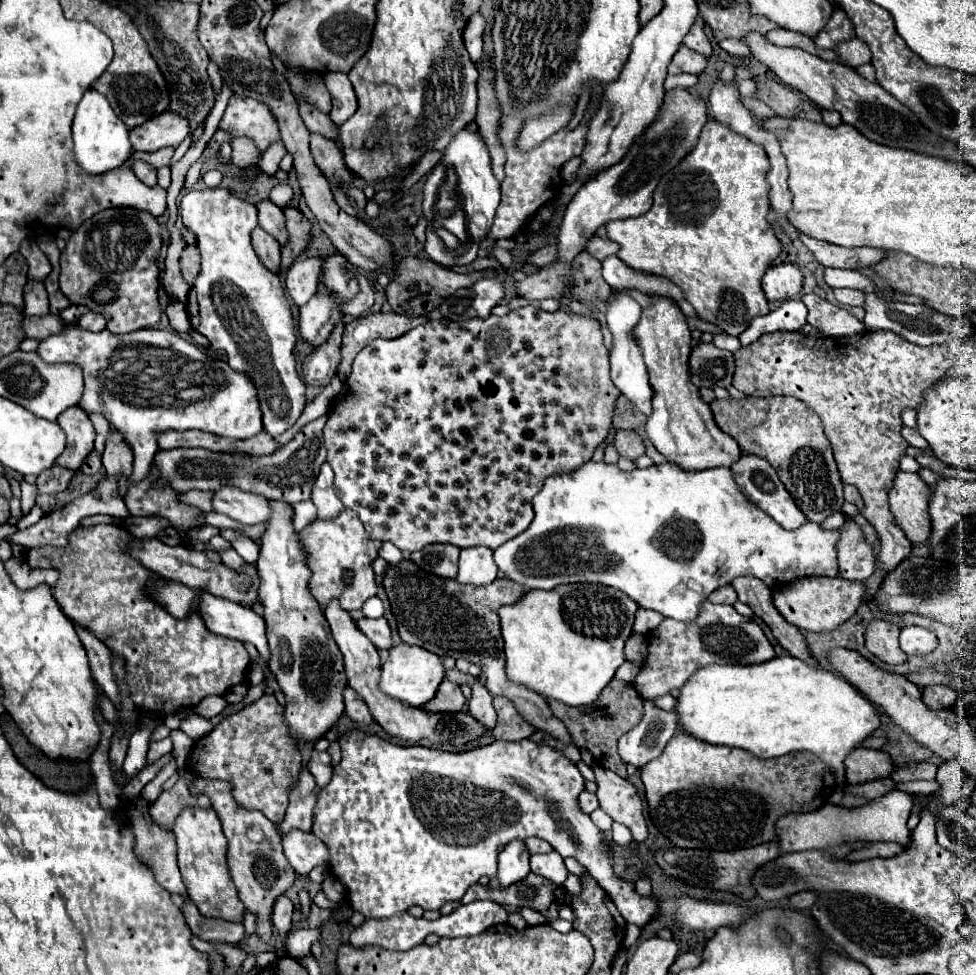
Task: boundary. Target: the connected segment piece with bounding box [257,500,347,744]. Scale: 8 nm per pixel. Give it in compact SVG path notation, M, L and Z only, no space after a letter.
M271 500L269 506L273 514L267 520L257 560L261 580L259 602L263 604L271 650L269 670L275 674L277 684L285 694L283 718L289 736L297 744L307 744L323 738L345 714L343 690L347 688L347 676L343 654L331 636L319 602L309 590L311 570L307 566L307 552L301 544L301 536L293 526L293 506L283 500Z

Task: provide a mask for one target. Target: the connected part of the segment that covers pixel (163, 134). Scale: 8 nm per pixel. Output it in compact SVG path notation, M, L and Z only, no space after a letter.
M163 112L153 120L141 124L141 128L129 130L133 150L157 152L161 148L177 148L189 136L189 120L175 114Z

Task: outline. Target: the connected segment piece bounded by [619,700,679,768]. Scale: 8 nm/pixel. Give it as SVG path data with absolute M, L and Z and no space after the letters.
M653 700L643 702L641 722L619 740L619 756L637 768L655 760L669 738L677 732L679 718L675 712L661 710Z

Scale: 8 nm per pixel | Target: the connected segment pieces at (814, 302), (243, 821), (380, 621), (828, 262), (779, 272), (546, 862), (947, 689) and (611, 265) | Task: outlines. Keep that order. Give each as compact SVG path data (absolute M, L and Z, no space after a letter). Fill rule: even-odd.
M807 294L801 300L809 310L807 322L811 326L819 328L821 332L825 332L827 336L853 336L853 334L861 334L865 330L865 326L853 314L827 302L821 296Z
M187 772L187 786L189 792L195 796L205 794L211 800L211 806L215 808L221 824L223 824L223 834L227 838L227 868L229 874L235 882L235 888L239 890L239 898L245 904L247 910L255 912L259 916L259 926L257 926L257 934L267 940L271 936L271 922L269 922L269 914L271 914L271 906L275 904L275 900L285 894L285 890L289 886L293 886L297 872L293 870L293 866L287 862L287 858L283 856L283 848L281 848L281 838L277 832L277 826L273 822L269 822L261 812L257 810L245 810L243 806L239 806L231 794L231 782L227 780L205 780L201 776L195 776L191 772ZM251 828L259 828L263 832L261 842L251 842L249 840L249 830Z
M361 618L357 620L357 626L361 628L361 632L377 646L377 648L391 648L391 630L385 622L385 618L377 618L377 620L369 620L369 618Z
M799 234L799 240L803 242L803 246L807 246L813 252L817 262L821 262L823 266L829 266L829 268L859 270L859 268L867 268L869 264L881 260L881 256L883 256L883 250L877 250L877 248L867 248L867 246L843 248L837 244L815 240L807 234Z
M781 264L771 266L763 276L763 292L769 302L791 300L801 292L803 274L795 264Z
M555 850L549 854L533 854L531 856L531 872L547 878L549 882L553 882L557 886L563 886L567 874L569 874L563 858Z
M933 685L923 688L922 700L929 708L947 708L959 700L959 692L951 686Z
M609 256L603 260L603 278L611 288L617 288L617 290L629 288L629 290L639 290L643 294L665 294L677 302L685 298L681 288L677 288L665 276L637 272L617 256Z

